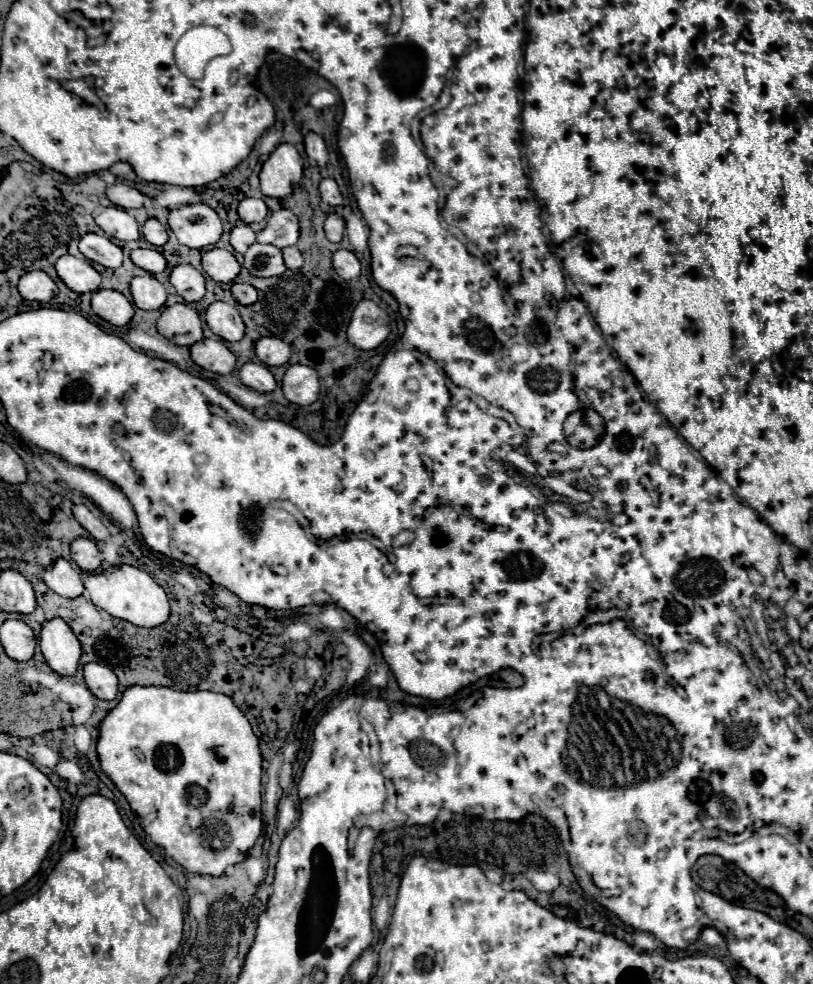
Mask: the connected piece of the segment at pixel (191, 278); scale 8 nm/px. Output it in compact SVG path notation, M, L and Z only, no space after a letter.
M176 265L170 273L170 283L186 303L196 303L204 297L204 277L192 265Z

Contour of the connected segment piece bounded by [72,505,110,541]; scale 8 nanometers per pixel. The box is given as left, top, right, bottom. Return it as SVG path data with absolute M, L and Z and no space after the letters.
M74 505L74 517L76 521L96 539L96 541L104 541L110 537L108 527L102 523L102 519L98 519L86 505Z

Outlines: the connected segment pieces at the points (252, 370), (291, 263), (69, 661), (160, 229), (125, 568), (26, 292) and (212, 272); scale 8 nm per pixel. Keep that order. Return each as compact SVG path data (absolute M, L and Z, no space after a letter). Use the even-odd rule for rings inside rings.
M246 363L240 369L240 381L258 393L270 393L276 389L274 375L262 363Z
M296 247L282 249L282 255L284 255L284 263L288 269L300 269L304 265L304 257Z
M50 619L40 633L40 649L52 671L62 677L72 677L78 671L78 661L82 655L80 641L72 629L60 619Z
M148 219L148 221L142 225L142 235L146 237L148 243L152 243L152 245L156 245L156 247L166 245L166 241L168 241L168 233L166 233L164 225L162 225L158 219Z
M120 565L110 567L100 575L88 575L86 577L86 591L92 599L92 603L104 611L108 611L112 617L130 621L138 627L152 629L168 621L170 617L170 603L164 589L144 571L132 567L132 565Z
M30 271L20 277L18 291L26 301L50 301L58 293L58 285L44 271Z
M210 249L202 255L202 269L214 281L228 283L228 281L234 281L238 277L240 263L226 249Z

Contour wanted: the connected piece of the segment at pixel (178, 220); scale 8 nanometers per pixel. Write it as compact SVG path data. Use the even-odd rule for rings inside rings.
M204 203L184 205L170 211L168 225L176 239L192 249L210 247L222 235L222 221L218 213Z

